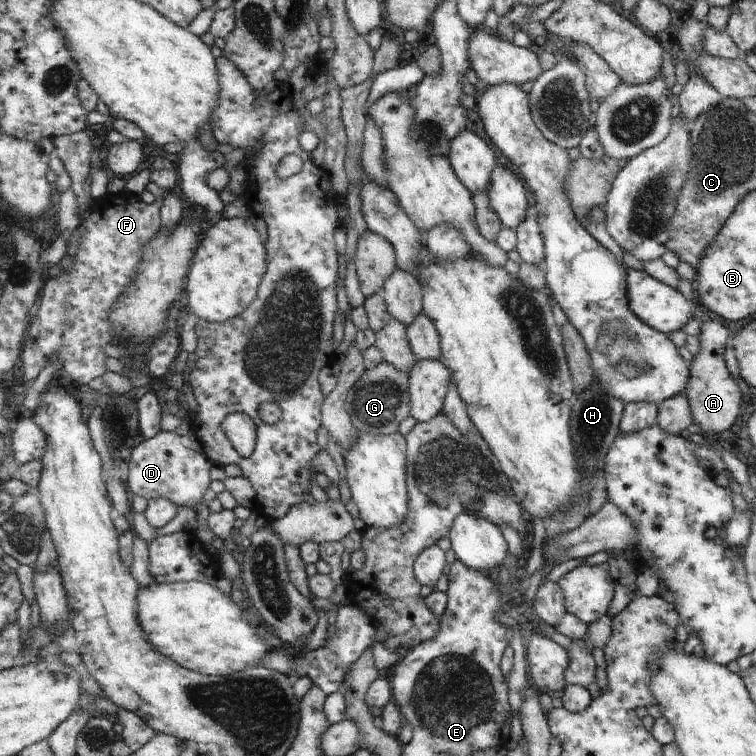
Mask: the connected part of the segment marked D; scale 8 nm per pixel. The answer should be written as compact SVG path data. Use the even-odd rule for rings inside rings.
M161 432L155 438L143 442L139 448L135 448L128 488L147 501L158 496L171 500L177 506L177 510L178 507L186 507L195 511L194 506L204 503L203 496L211 486L211 466L214 464L204 452L199 454L189 449L185 437L175 432Z

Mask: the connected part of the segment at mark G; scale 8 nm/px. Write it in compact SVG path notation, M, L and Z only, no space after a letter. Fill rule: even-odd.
M383 361L379 366L367 369L361 380L349 390L346 407L353 424L362 432L375 435L392 435L399 432L401 424L412 416L412 397L409 392L409 373L395 368L393 364Z

